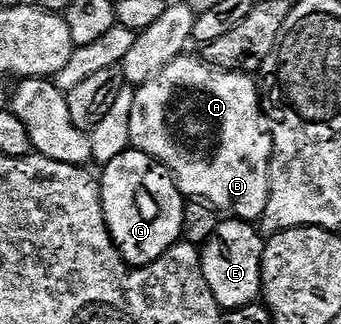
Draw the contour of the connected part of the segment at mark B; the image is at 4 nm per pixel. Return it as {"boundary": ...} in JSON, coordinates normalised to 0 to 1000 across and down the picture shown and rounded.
{"boundary":[[[390,420],[378,429],[378,448],[402,469],[413,469],[425,478],[425,485],[443,488],[449,497],[452,491],[481,500],[487,512],[487,525],[504,537],[507,531],[522,531],[528,537],[528,556],[534,562],[504,562],[507,577],[516,583],[522,599],[537,605],[543,614],[551,617],[584,617],[601,623],[607,633],[616,633],[630,651],[651,651],[651,660],[677,660],[689,676],[698,676],[710,685],[751,685],[760,682],[777,654],[780,623],[786,620],[786,599],[789,599],[789,500],[798,491],[798,432],[795,423],[786,420],[777,432],[648,432],[628,448],[628,481],[622,494],[610,488],[557,488],[554,475],[531,448],[516,444],[501,432],[399,432],[399,420]]]}

